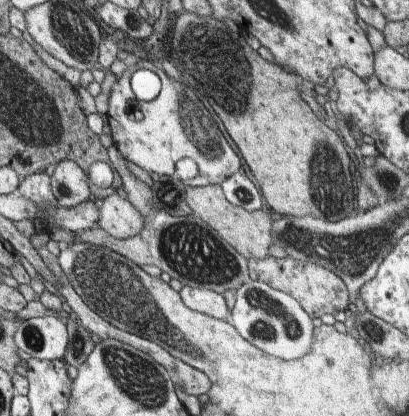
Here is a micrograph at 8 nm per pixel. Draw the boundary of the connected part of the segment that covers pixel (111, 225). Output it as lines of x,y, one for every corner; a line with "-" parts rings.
114,192
104,198
100,205
100,219
96,228
118,239
128,239
138,235
144,229
144,217
129,198
121,197

